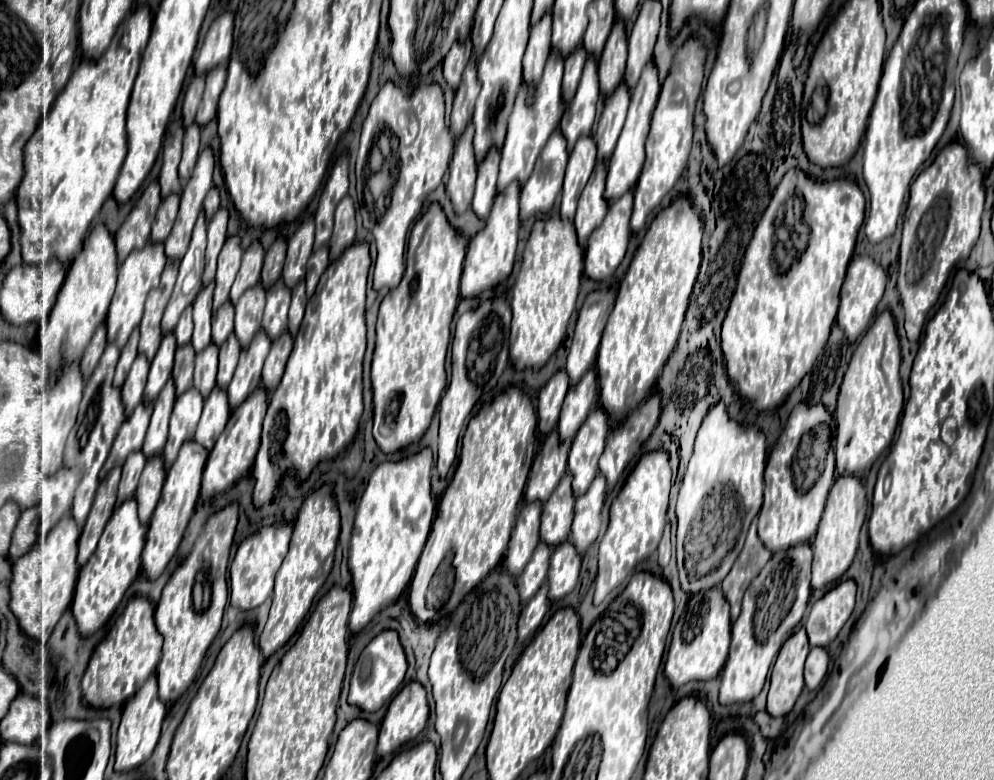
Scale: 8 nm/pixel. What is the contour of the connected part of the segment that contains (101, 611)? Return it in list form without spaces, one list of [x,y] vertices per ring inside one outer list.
[[[128,498],[114,510],[112,520],[108,520],[100,536],[100,544],[96,546],[96,552],[90,556],[88,564],[80,568],[80,576],[72,600],[72,614],[76,618],[82,636],[90,636],[100,626],[106,624],[106,620],[120,604],[126,588],[140,574],[140,562],[142,562],[140,554],[144,548],[144,536],[146,536],[146,526],[142,526],[138,520],[138,502],[134,498]]]

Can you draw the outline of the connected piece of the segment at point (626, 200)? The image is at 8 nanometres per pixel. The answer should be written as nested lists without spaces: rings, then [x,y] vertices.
[[[626,192],[622,198],[610,202],[608,214],[602,220],[600,228],[596,228],[588,238],[584,272],[592,280],[604,280],[612,276],[622,262],[630,240],[630,214],[632,192]]]

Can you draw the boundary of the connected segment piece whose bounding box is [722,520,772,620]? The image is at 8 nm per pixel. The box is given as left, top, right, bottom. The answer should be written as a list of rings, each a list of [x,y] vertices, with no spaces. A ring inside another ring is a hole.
[[[754,520],[750,524],[744,548],[742,548],[740,556],[736,558],[736,564],[732,566],[732,570],[728,572],[728,576],[722,582],[724,596],[732,608],[732,620],[736,620],[740,614],[742,596],[744,596],[748,584],[758,576],[758,572],[764,568],[764,564],[770,560],[770,556],[772,556],[772,552],[768,548],[764,548],[762,540],[756,534],[756,520]]]

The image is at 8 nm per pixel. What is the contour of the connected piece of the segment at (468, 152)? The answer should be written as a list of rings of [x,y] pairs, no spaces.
[[[472,122],[466,126],[460,138],[456,138],[454,154],[450,162],[450,178],[446,184],[446,192],[454,204],[454,212],[462,214],[470,208],[474,182],[476,182],[476,158],[472,148]]]

